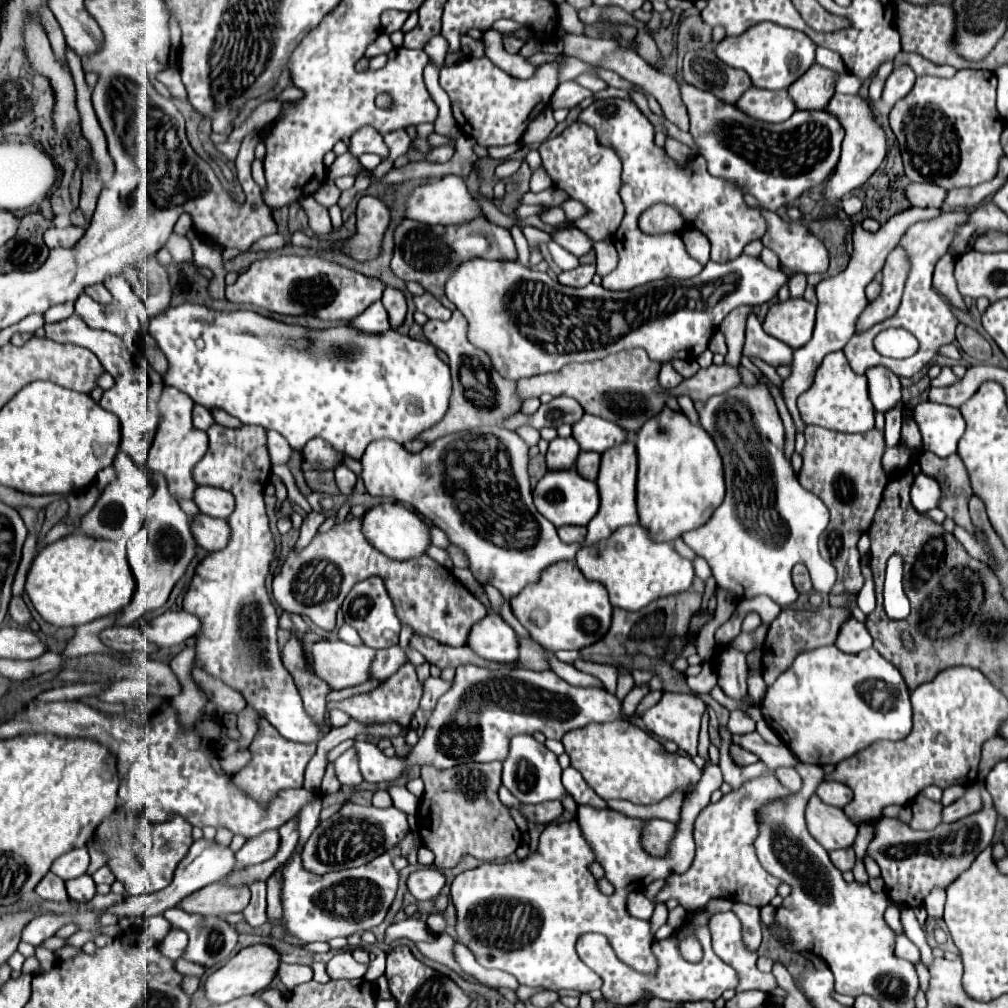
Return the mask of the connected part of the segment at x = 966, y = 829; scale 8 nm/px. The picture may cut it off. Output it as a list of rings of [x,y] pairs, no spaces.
[[[983,781],[979,783],[985,793],[985,807],[979,813],[955,823],[941,823],[935,831],[915,831],[907,823],[893,817],[881,817],[873,823],[873,839],[867,847],[867,855],[881,867],[885,891],[891,901],[907,907],[921,907],[925,897],[935,887],[947,889],[963,871],[971,867],[975,857],[991,845],[997,813]]]

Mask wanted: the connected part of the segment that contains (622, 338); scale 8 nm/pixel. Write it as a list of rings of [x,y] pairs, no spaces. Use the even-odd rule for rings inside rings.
[[[741,255],[729,263],[709,261],[705,269],[689,281],[663,279],[631,291],[609,291],[595,283],[573,289],[559,285],[547,273],[527,269],[521,263],[473,259],[457,267],[457,273],[453,273],[445,285],[445,293],[469,323],[469,341],[491,357],[493,367],[503,379],[517,381],[529,375],[559,371],[567,363],[595,361],[633,347],[647,349],[649,357],[655,357],[655,361],[661,363],[681,355],[681,351],[685,353],[687,349],[691,349],[691,357],[699,357],[729,311],[739,305],[763,305],[771,301],[785,281],[787,275],[781,269],[771,269],[759,257],[749,255]]]

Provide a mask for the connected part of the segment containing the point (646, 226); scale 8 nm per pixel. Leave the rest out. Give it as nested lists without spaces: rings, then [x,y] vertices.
[[[655,205],[641,215],[639,227],[649,235],[661,235],[669,231],[681,231],[685,223],[675,209],[669,209],[669,205]]]

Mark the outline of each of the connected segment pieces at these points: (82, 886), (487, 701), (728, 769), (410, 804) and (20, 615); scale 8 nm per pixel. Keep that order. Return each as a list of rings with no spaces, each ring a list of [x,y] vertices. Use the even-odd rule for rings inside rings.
[[[81,875],[77,879],[65,881],[65,889],[69,893],[69,899],[73,901],[79,901],[79,903],[91,901],[95,895],[95,881],[89,875]]]
[[[461,665],[455,671],[451,689],[439,699],[423,737],[405,757],[387,757],[369,741],[355,741],[359,769],[369,783],[393,783],[409,767],[431,765],[449,769],[463,763],[503,761],[509,741],[517,733],[545,733],[547,739],[561,739],[567,731],[589,723],[607,723],[621,717],[621,701],[605,689],[573,687],[555,673],[533,673],[527,669],[491,669]]]
[[[721,727],[721,737],[723,737],[723,745],[719,747],[721,751],[721,771],[723,771],[723,779],[731,785],[731,789],[741,789],[747,781],[755,779],[755,777],[761,777],[765,773],[769,773],[767,765],[763,761],[755,763],[755,765],[749,765],[749,767],[737,767],[733,763],[733,759],[729,757],[729,745],[731,745],[731,731],[727,727]]]
[[[393,785],[393,787],[389,787],[389,795],[391,795],[393,805],[395,805],[397,809],[401,809],[401,811],[405,811],[405,813],[409,813],[409,815],[415,815],[415,813],[417,813],[419,797],[411,795],[405,787]]]
[[[11,599],[11,603],[9,603],[9,615],[19,623],[19,625],[23,625],[23,627],[27,627],[29,623],[31,623],[31,613],[29,613],[29,609],[27,609],[27,605],[21,601],[21,599]]]

